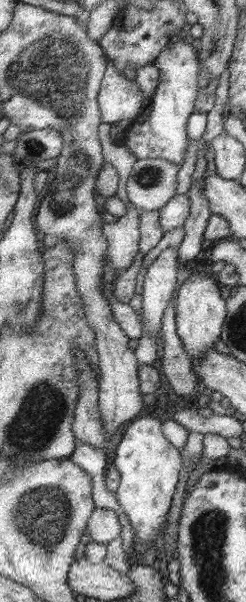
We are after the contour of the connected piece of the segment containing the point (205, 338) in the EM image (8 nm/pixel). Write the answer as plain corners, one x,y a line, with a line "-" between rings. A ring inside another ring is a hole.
190,276
177,294
176,327
178,335
182,339
186,355
192,362
196,362
200,356
214,348
215,342
222,337
222,328
226,324
225,314
229,307
225,306
225,300
219,294
219,288
215,280
205,276

